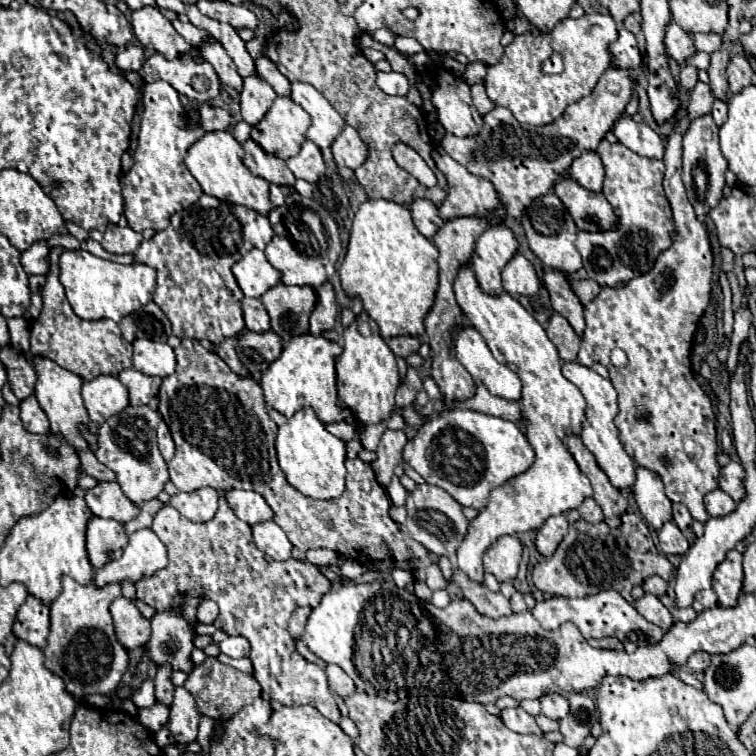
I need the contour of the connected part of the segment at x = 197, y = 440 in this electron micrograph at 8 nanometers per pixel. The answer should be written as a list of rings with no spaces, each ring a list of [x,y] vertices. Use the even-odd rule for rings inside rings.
[[[189,338],[181,340],[181,346],[175,348],[175,356],[177,356],[177,370],[175,374],[163,378],[159,390],[159,414],[169,426],[177,446],[173,460],[169,462],[169,476],[171,482],[181,492],[195,492],[197,488],[203,486],[211,486],[215,490],[231,490],[231,488],[239,488],[241,478],[247,476],[253,490],[259,492],[275,512],[273,520],[285,530],[291,544],[301,550],[329,548],[357,562],[385,560],[385,558],[395,558],[403,562],[403,560],[421,560],[429,554],[419,542],[415,542],[409,536],[403,524],[397,524],[389,518],[391,500],[385,488],[377,484],[371,464],[365,464],[359,458],[347,459],[345,492],[335,500],[313,500],[303,496],[285,480],[285,474],[277,464],[277,454],[275,454],[277,424],[269,418],[267,406],[263,402],[261,386],[251,376],[235,374],[217,354],[205,350],[197,340],[189,340]]]

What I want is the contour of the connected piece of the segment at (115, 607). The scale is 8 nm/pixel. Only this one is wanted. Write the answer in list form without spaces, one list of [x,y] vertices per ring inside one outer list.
[[[117,598],[109,606],[113,622],[115,622],[115,634],[117,640],[127,648],[143,648],[149,642],[149,632],[151,632],[151,622],[141,616],[137,606],[127,600],[127,598]]]

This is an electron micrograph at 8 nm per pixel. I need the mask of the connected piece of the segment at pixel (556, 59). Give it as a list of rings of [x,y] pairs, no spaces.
[[[551,52],[549,60],[545,60],[545,64],[541,64],[541,72],[545,74],[557,74],[563,68],[563,60],[561,60],[561,52]]]

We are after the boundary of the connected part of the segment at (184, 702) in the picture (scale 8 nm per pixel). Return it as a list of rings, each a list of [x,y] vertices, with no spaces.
[[[185,688],[175,690],[175,700],[169,714],[169,730],[181,744],[187,744],[187,740],[197,740],[197,726],[199,712],[191,692]]]

